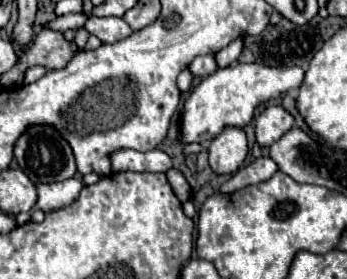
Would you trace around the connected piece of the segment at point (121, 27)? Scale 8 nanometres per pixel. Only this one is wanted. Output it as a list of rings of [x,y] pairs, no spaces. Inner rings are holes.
[[[89,17],[85,29],[91,35],[97,35],[103,43],[115,43],[127,39],[133,33],[133,29],[123,19],[117,17]]]

